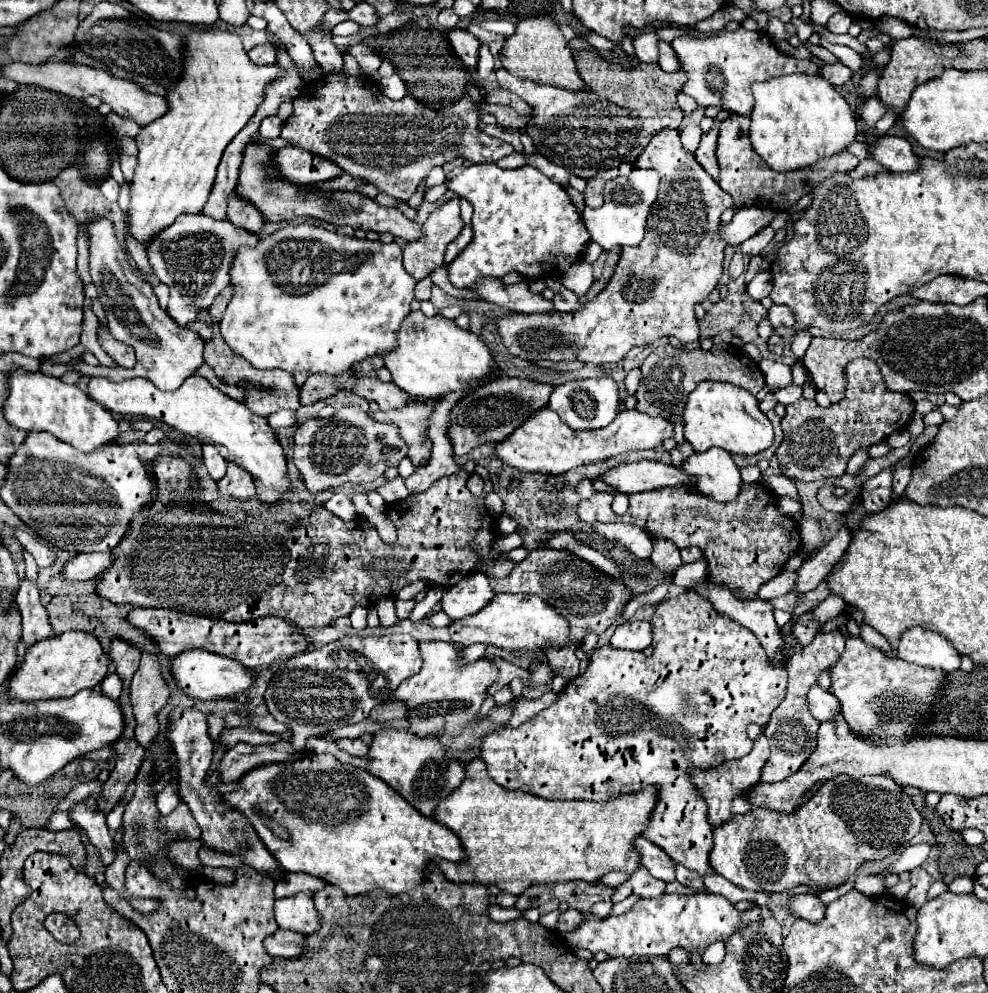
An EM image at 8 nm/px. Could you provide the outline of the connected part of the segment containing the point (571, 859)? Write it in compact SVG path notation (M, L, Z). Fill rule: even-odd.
M474 757L466 763L464 783L438 803L436 821L452 829L464 843L468 861L450 863L436 861L440 871L452 883L480 883L496 885L498 889L520 895L536 883L554 883L554 881L586 881L594 883L608 871L634 873L640 867L640 853L634 847L634 839L642 835L646 823L650 821L652 809L658 801L658 789L648 785L640 793L622 795L612 801L550 801L536 797L524 791L508 791L492 781L486 771L486 765L480 757Z

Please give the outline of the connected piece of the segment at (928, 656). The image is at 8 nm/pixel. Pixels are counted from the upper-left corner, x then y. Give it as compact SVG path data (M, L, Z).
M908 629L902 635L896 653L900 659L914 665L944 669L946 673L960 669L960 653L954 645L928 629Z

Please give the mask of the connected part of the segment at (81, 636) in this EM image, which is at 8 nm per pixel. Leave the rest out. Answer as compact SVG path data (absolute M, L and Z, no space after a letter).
M66 631L58 637L44 639L28 649L24 665L10 677L6 693L10 695L10 699L20 701L72 697L82 689L92 689L100 685L102 679L108 675L110 667L112 659L92 633Z

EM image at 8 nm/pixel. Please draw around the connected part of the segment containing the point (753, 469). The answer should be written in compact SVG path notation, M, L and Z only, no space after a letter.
M747 466L740 468L742 480L746 483L757 483L762 475L758 466Z

